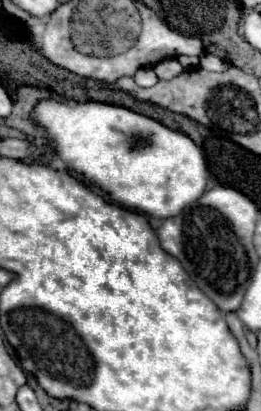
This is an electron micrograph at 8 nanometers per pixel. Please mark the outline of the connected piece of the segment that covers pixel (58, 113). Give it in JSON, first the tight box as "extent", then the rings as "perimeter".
{"extent":[32,97,208,219],"perimeter":[[[52,97],[36,101],[32,117],[40,127],[46,129],[48,141],[54,147],[54,153],[64,163],[68,163],[76,173],[80,173],[82,177],[98,185],[114,201],[126,207],[132,207],[156,219],[168,219],[178,215],[182,207],[186,207],[188,203],[192,203],[204,193],[208,169],[206,169],[206,159],[202,151],[188,135],[168,129],[156,119],[150,119],[132,109],[110,105],[110,103],[74,101],[74,99],[58,101]]]}

